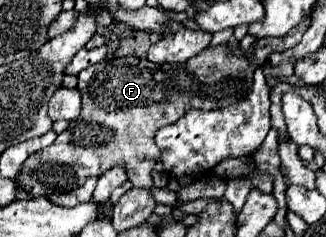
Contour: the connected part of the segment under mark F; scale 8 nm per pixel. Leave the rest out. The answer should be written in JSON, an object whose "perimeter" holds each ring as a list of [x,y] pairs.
{"perimeter":[[[304,20],[282,38],[262,38],[256,40],[252,52],[254,58],[248,60],[240,50],[230,52],[226,46],[206,48],[198,56],[182,64],[154,64],[150,60],[140,60],[136,56],[112,58],[100,64],[88,66],[78,74],[82,112],[70,122],[68,130],[62,132],[52,146],[32,154],[18,176],[18,186],[24,188],[32,198],[50,196],[52,192],[70,192],[80,188],[90,176],[100,176],[106,170],[122,164],[128,180],[136,188],[150,188],[157,203],[174,205],[175,209],[188,214],[199,214],[216,198],[202,198],[181,204],[178,194],[169,188],[154,189],[151,172],[160,160],[160,148],[156,148],[154,136],[160,128],[176,122],[188,110],[216,110],[244,100],[252,90],[252,74],[258,64],[266,62],[266,56],[274,50],[288,50],[296,46],[306,32],[310,20]]]}

